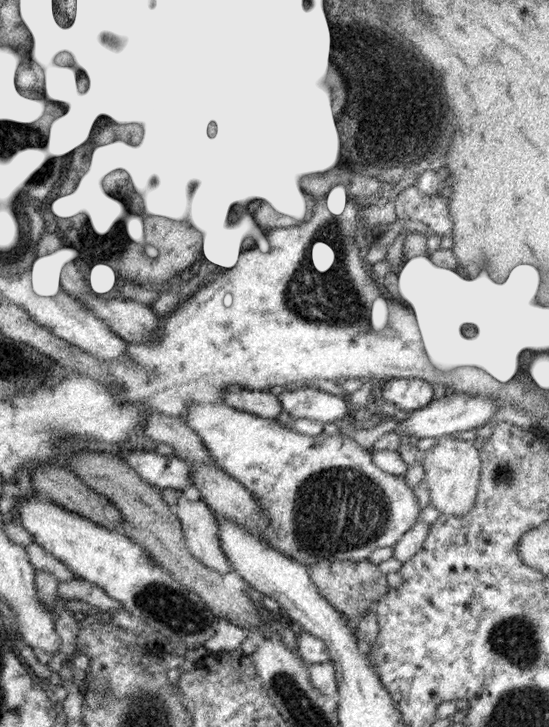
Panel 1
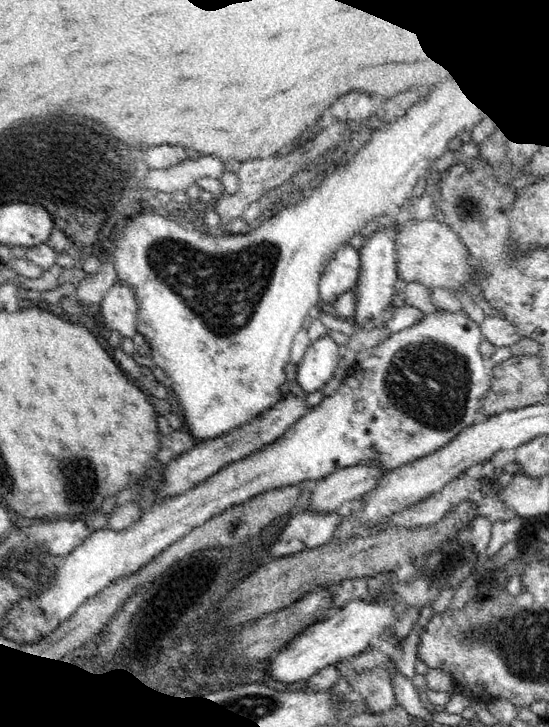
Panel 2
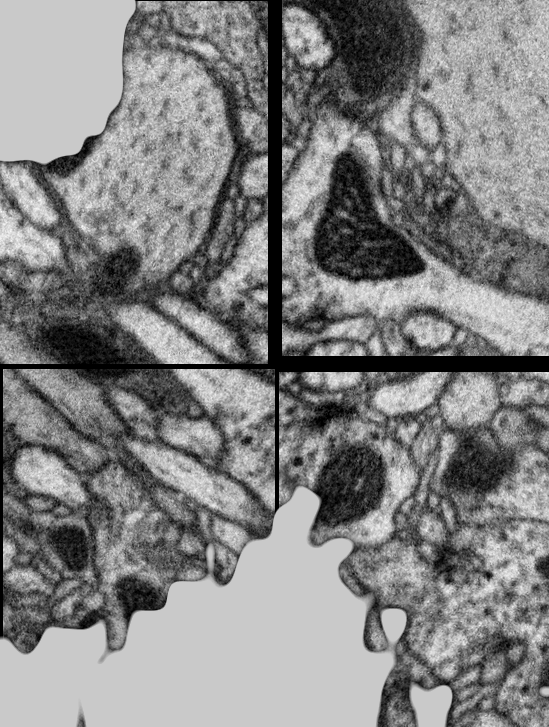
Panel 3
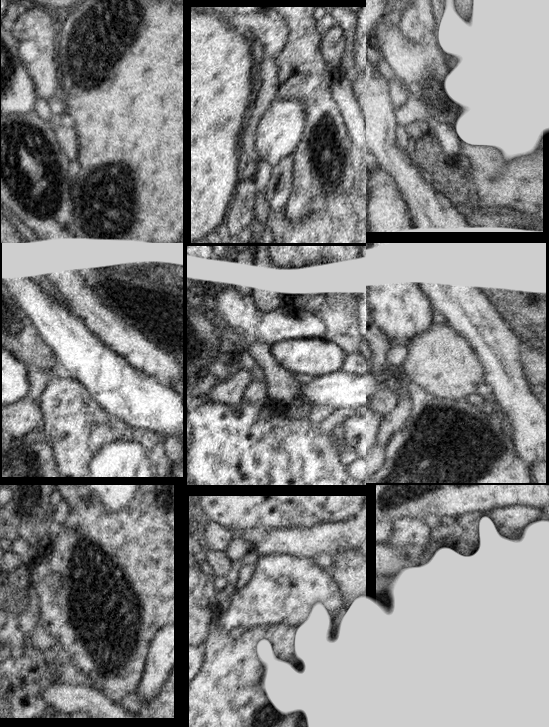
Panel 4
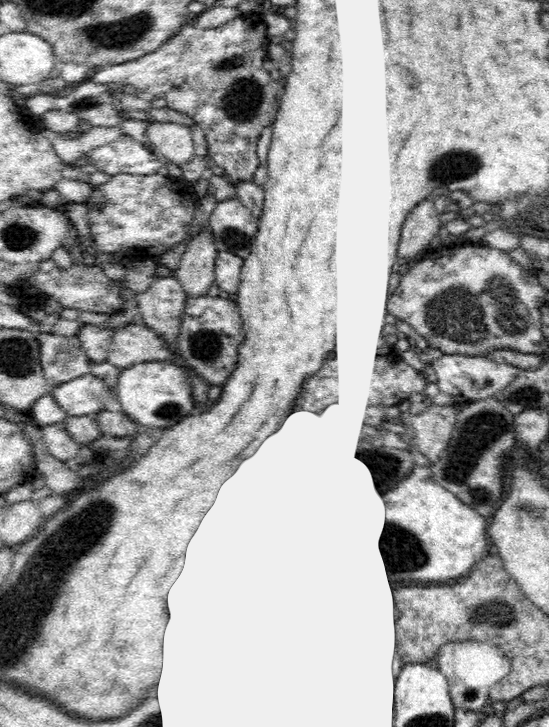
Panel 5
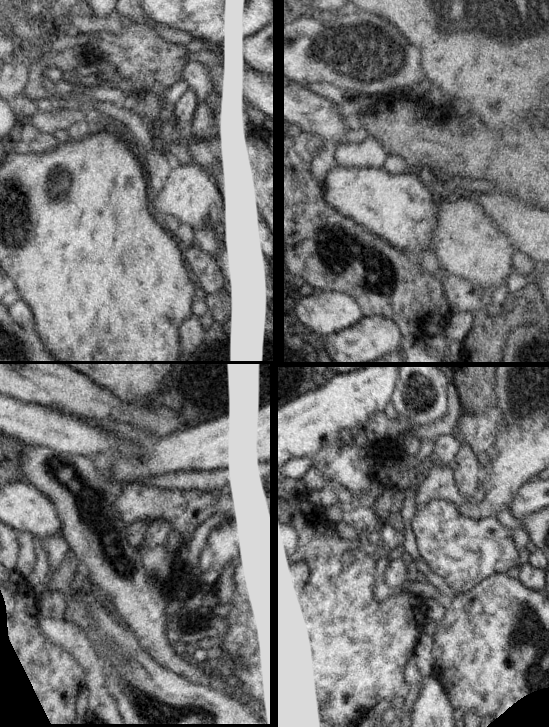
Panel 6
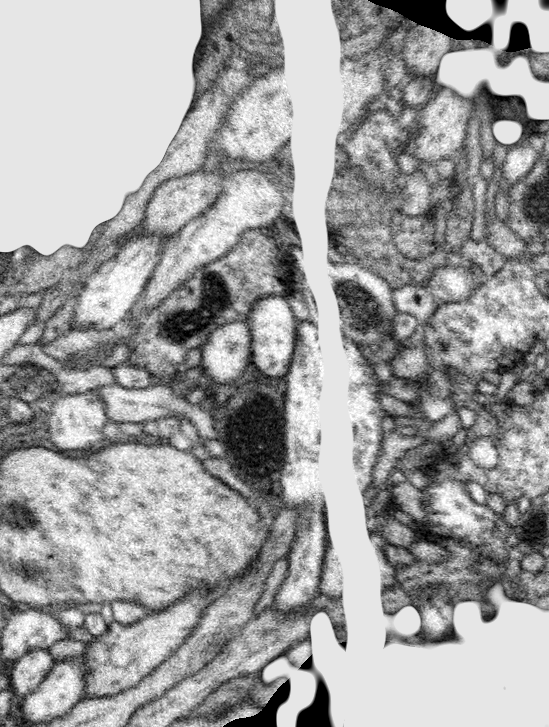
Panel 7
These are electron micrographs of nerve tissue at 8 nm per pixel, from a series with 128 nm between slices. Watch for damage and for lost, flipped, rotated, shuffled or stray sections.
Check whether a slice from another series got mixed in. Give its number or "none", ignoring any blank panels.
5

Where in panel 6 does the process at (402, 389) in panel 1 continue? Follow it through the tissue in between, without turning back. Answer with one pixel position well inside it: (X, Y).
(398, 206)

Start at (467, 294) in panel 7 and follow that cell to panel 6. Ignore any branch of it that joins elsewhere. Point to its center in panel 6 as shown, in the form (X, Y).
(466, 475)

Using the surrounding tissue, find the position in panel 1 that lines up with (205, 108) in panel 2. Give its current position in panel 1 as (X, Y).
(482, 192)

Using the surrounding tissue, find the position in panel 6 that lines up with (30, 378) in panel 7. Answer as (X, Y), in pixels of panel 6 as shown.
(207, 137)

